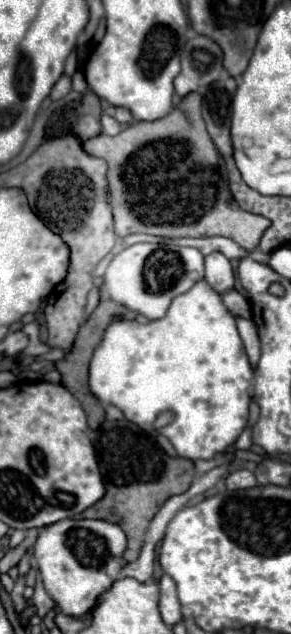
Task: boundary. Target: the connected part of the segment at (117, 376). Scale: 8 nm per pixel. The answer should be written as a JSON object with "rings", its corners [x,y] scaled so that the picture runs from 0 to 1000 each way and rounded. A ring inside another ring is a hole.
{"rings":[[[684,442],[649,461],[608,467],[608,470],[588,476],[588,483],[581,483],[567,502],[553,502],[553,505],[526,505],[526,508],[498,508],[498,511],[485,511],[485,508],[471,508],[471,505],[395,505],[395,508],[381,508],[381,511],[368,514],[368,521],[361,521],[354,536],[347,536],[340,546],[326,549],[320,565],[313,565],[313,574],[306,574],[306,615],[313,615],[313,621],[320,621],[347,637],[409,644],[409,647],[423,650],[423,656],[430,656],[443,666],[471,669],[485,678],[519,681],[519,685],[540,681],[540,678],[526,675],[526,666],[533,666],[533,659],[546,656],[546,650],[560,650],[560,647],[595,647],[595,650],[601,650],[601,662],[595,662],[588,669],[560,672],[560,675],[546,678],[546,685],[560,685],[567,691],[581,691],[581,697],[588,697],[588,700],[601,703],[601,710],[608,710],[608,719],[643,722],[643,726],[656,726],[656,729],[677,729],[677,726],[725,726],[725,722],[739,722],[739,719],[753,719],[759,713],[773,713],[794,700],[808,700],[814,688],[821,688],[828,678],[849,672],[856,634],[863,634],[863,625],[856,625],[863,599],[869,599],[869,584],[863,584],[863,577],[856,577],[856,568],[849,568],[849,558],[842,558],[828,530],[821,530],[821,524],[814,524],[808,502],[801,502],[801,498],[780,492],[780,486],[766,483],[759,467],[753,467],[704,442]]]}

